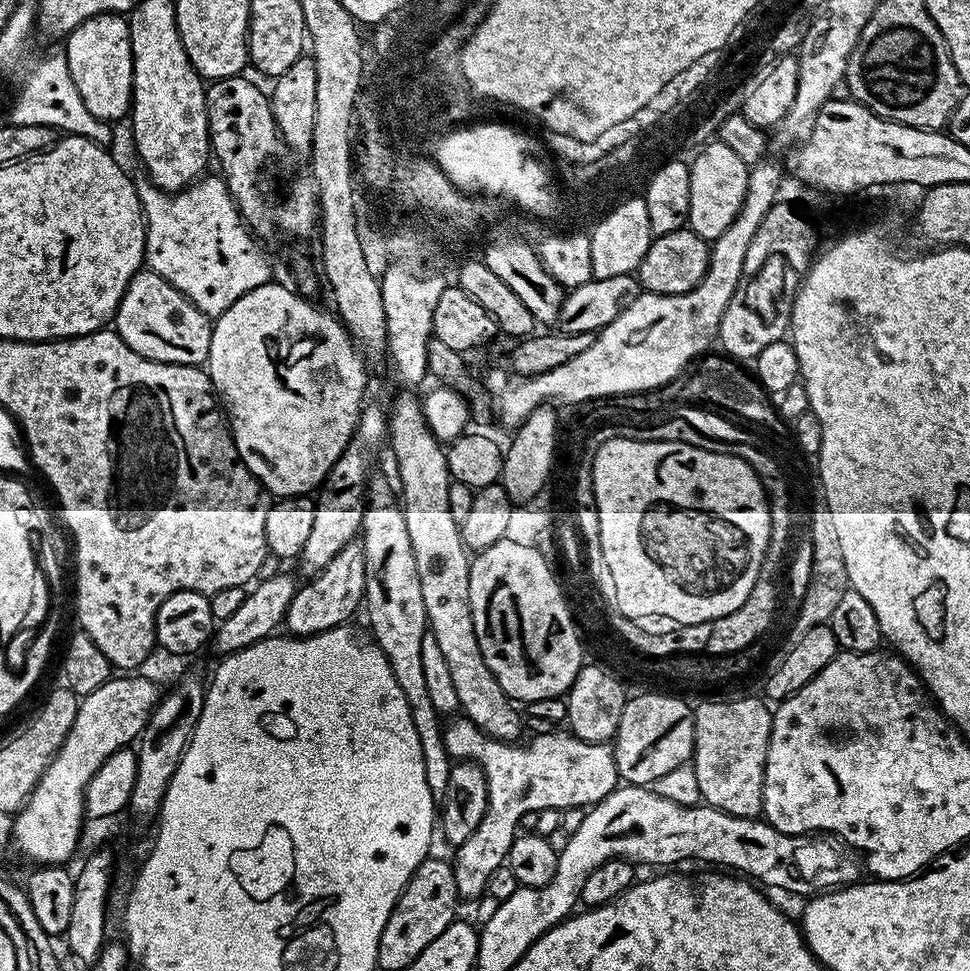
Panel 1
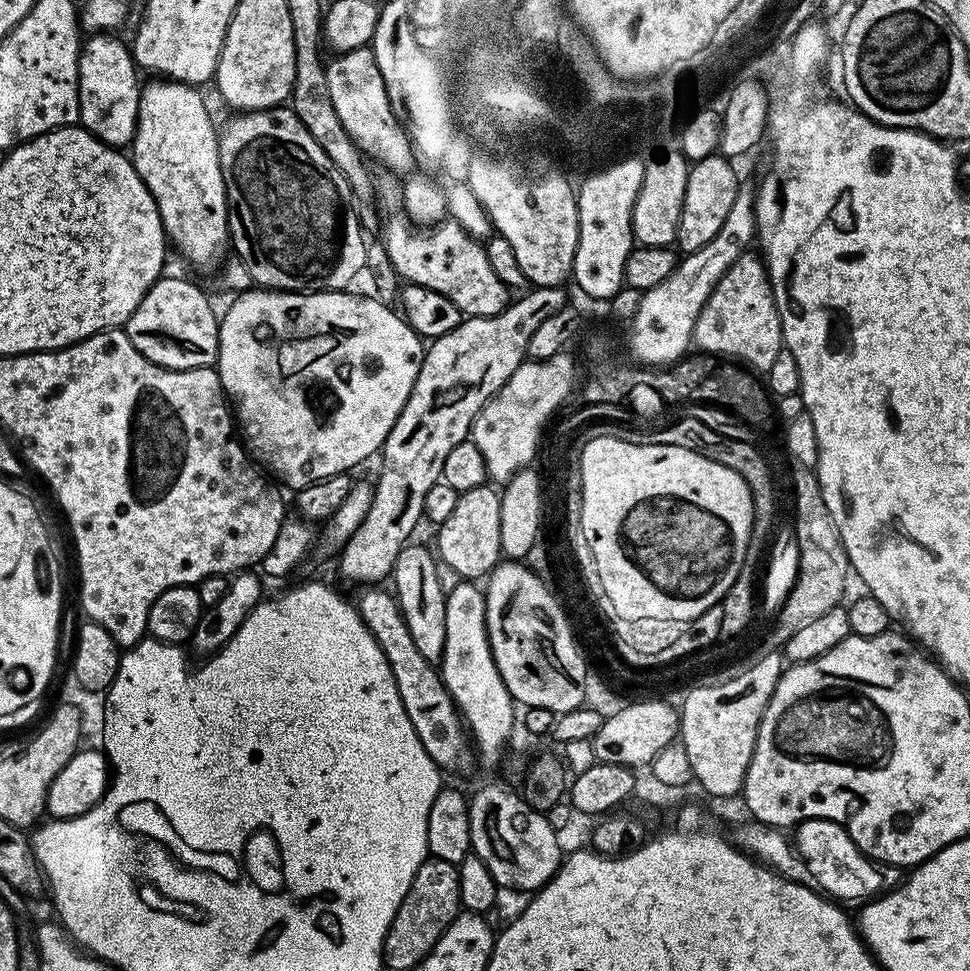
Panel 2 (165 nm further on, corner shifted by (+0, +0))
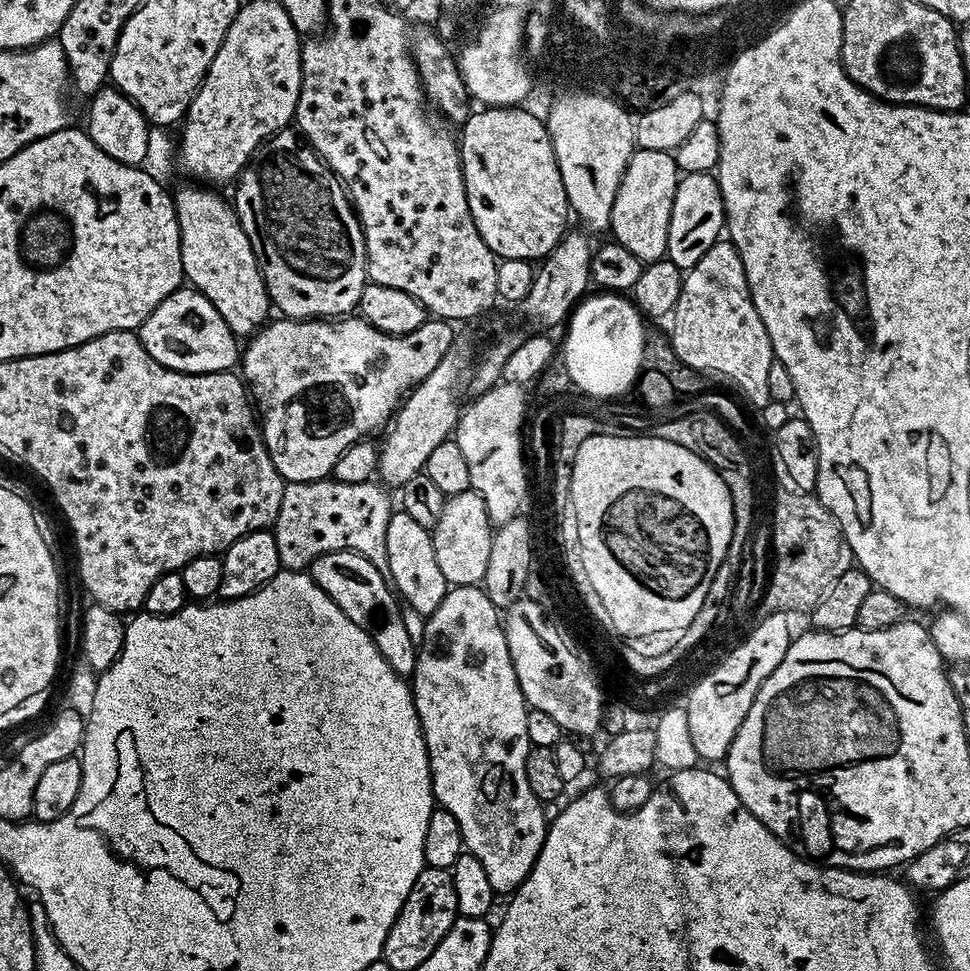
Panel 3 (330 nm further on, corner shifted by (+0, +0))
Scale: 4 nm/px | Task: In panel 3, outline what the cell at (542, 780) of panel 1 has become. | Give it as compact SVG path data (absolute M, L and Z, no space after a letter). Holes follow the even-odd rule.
M354 551L324 553L310 565L310 575L313 582L338 606L338 610L354 622L354 626L362 626L362 630L366 630L374 646L378 646L382 658L390 662L397 674L411 677L416 665L417 646L410 640L402 620L401 601L394 589L386 586L382 575L368 559Z

